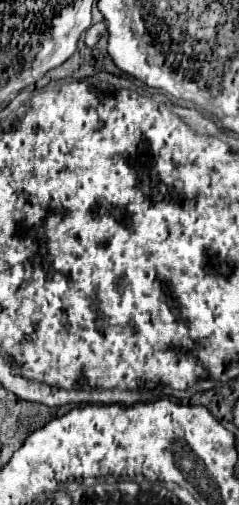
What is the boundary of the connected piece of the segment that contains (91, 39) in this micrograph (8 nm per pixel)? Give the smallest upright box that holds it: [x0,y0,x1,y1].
[84,21,106,47]

